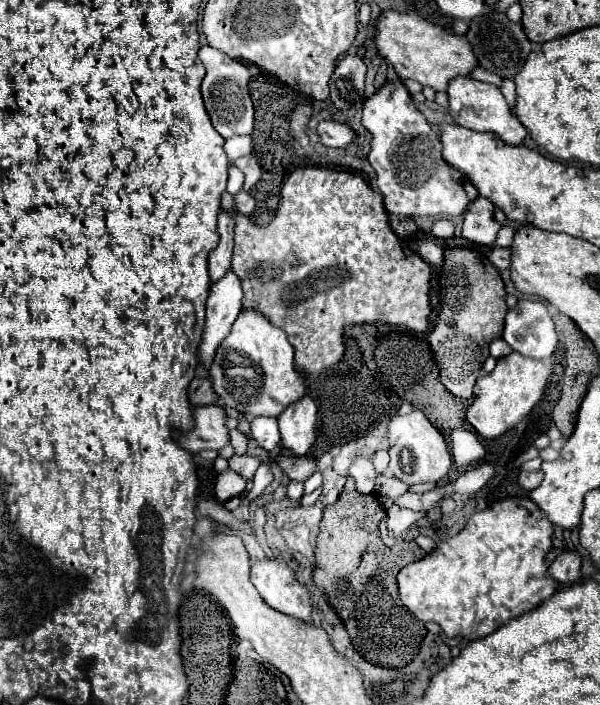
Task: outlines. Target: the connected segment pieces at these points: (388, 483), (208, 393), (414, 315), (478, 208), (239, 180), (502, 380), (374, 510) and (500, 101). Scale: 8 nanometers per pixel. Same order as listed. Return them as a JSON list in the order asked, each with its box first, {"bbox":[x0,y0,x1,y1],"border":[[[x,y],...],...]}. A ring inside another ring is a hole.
[{"bbox":[375,475,409,499],"border":[[[381,475],[376,479],[376,483],[375,483],[376,492],[377,492],[377,489],[379,489],[381,493],[385,493],[391,499],[394,499],[406,493],[409,490],[409,486],[407,486],[403,482],[395,478],[390,478],[390,477]]]},{"bbox":[188,378,218,406],"border":[[[194,378],[188,384],[188,400],[192,406],[206,406],[206,404],[216,404],[218,396],[214,394],[208,378]]]},{"bbox":[220,166,432,378],"border":[[[308,166],[308,168],[296,168],[288,180],[282,184],[282,190],[280,190],[280,202],[278,202],[278,208],[276,208],[276,218],[278,220],[272,220],[268,226],[260,226],[256,224],[250,216],[244,216],[236,210],[234,202],[232,202],[232,196],[228,192],[224,192],[220,196],[220,208],[232,216],[236,228],[236,236],[234,236],[234,258],[232,258],[232,272],[242,280],[242,290],[244,290],[244,298],[242,298],[242,308],[254,308],[258,312],[262,312],[274,326],[286,330],[288,334],[288,340],[290,344],[294,346],[296,350],[296,366],[298,370],[302,370],[304,374],[308,374],[310,378],[318,376],[322,370],[334,366],[340,362],[340,358],[344,356],[344,340],[342,340],[342,332],[344,332],[344,326],[348,324],[364,324],[364,322],[388,322],[388,324],[400,324],[400,326],[406,326],[414,332],[426,332],[428,330],[428,316],[430,316],[430,298],[428,298],[428,290],[430,290],[430,276],[432,276],[432,270],[430,266],[416,254],[412,252],[404,240],[400,240],[392,228],[388,226],[388,212],[384,208],[384,202],[382,202],[382,196],[378,192],[374,192],[368,185],[366,180],[362,178],[359,173],[351,170],[339,170],[331,168],[316,168],[316,166]],[[290,232],[298,232],[298,236],[306,236],[306,240],[290,240]]]},{"bbox":[462,196,502,246],"border":[[[478,196],[464,212],[462,236],[470,242],[490,246],[496,240],[496,234],[502,226],[494,220],[494,204]]]},{"bbox":[228,164,244,194],"border":[[[230,164],[230,168],[228,168],[228,192],[230,194],[236,194],[238,190],[242,190],[242,184],[244,184],[244,174],[238,170],[238,168],[234,168],[232,164]]]},{"bbox":[466,352,552,438],"border":[[[512,352],[496,362],[496,368],[476,380],[476,396],[466,416],[474,430],[484,438],[496,438],[506,430],[514,428],[544,394],[546,380],[552,372],[552,366],[544,360],[532,360],[518,352]]]},{"bbox":[314,488,426,668],"border":[[[346,488],[334,504],[328,504],[322,514],[320,534],[316,538],[314,548],[314,584],[328,596],[330,606],[336,610],[340,620],[344,622],[354,648],[364,656],[364,660],[372,664],[382,664],[382,668],[402,668],[410,664],[414,654],[418,654],[422,638],[426,636],[424,622],[416,620],[414,614],[400,604],[396,574],[406,564],[418,560],[418,556],[406,556],[398,548],[388,548],[380,540],[378,524],[386,516],[386,512],[378,506],[374,494],[358,494],[354,488]]]},{"bbox":[448,76,528,146],"border":[[[470,76],[454,78],[448,86],[448,96],[450,96],[450,108],[448,110],[450,110],[450,114],[458,126],[464,126],[464,128],[470,128],[476,132],[498,134],[506,144],[512,144],[512,146],[518,146],[524,142],[524,138],[528,134],[526,128],[516,120],[508,102],[504,100],[500,88],[496,88],[494,84],[478,82]]]}]

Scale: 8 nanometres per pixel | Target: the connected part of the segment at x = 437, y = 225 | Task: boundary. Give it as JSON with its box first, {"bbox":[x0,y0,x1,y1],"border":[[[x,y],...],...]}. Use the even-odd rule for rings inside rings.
{"bbox":[432,218,454,238],"border":[[[438,218],[432,224],[432,234],[436,238],[452,238],[454,236],[454,222],[448,218]]]}

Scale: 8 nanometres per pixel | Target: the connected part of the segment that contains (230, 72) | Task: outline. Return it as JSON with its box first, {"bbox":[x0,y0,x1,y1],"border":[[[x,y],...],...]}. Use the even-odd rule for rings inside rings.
{"bbox":[198,46,254,138],"border":[[[202,46],[198,52],[202,64],[206,66],[206,76],[202,80],[202,98],[204,106],[210,114],[210,120],[216,128],[216,132],[222,138],[232,138],[236,134],[252,134],[254,128],[254,104],[248,92],[248,82],[254,76],[254,68],[250,64],[244,64],[240,60],[230,58],[222,50],[216,50],[212,46]]]}

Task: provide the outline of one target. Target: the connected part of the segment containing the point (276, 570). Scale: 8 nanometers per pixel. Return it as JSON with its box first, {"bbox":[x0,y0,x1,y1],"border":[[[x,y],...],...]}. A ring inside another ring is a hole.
{"bbox":[250,560,310,622],"border":[[[258,560],[250,564],[250,582],[262,600],[282,614],[310,622],[310,598],[306,588],[296,580],[292,568],[284,560]]]}

